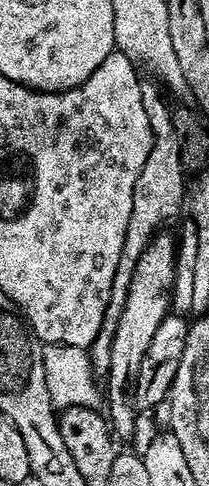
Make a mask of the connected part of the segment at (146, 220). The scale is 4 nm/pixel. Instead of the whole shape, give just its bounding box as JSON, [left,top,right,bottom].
[91,78,187,377]

